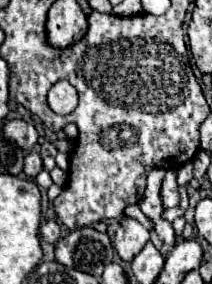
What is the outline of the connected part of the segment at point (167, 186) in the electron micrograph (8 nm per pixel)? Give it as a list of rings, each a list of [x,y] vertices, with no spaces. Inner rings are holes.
[[[166,171],[164,183],[162,183],[162,203],[164,203],[164,207],[178,207],[178,203],[180,203],[176,171]]]

